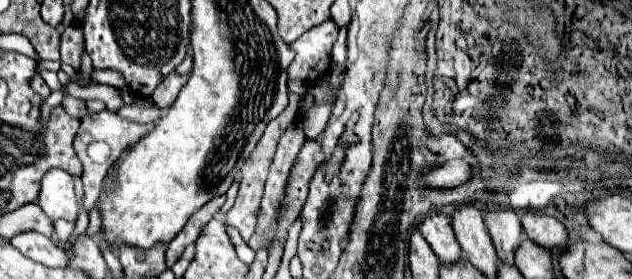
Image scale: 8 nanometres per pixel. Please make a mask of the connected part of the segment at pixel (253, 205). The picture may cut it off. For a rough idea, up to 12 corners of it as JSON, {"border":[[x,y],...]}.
{"border":[[301,97],[275,117],[241,171],[225,223],[249,239],[277,143],[299,117]]}

